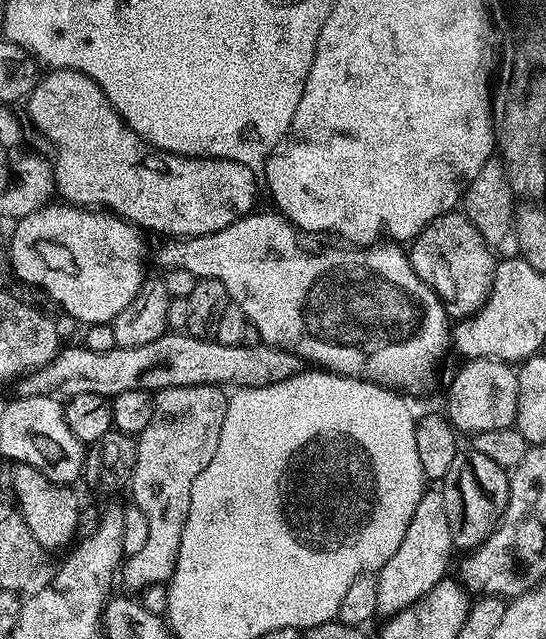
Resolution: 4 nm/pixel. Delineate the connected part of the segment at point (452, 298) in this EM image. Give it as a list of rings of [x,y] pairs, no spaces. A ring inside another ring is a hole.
[[[454,209],[448,211],[446,215],[435,217],[435,221],[428,223],[417,234],[417,238],[412,240],[410,247],[413,248],[408,248],[407,254],[409,264],[413,267],[420,268],[422,266],[421,259],[441,259],[441,264],[433,271],[431,286],[434,291],[440,294],[450,312],[456,313],[458,311],[458,316],[468,317],[485,306],[485,298],[489,295],[489,290],[493,284],[495,258],[493,259],[492,253],[489,252],[492,251],[490,244],[486,243],[479,231],[471,225],[471,221],[460,210]]]

